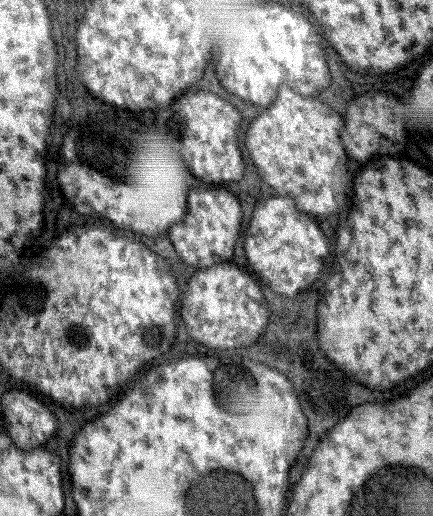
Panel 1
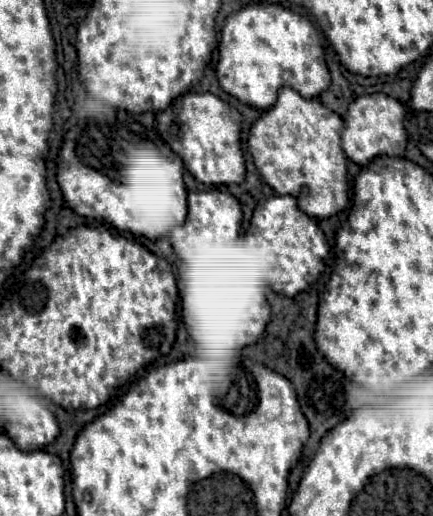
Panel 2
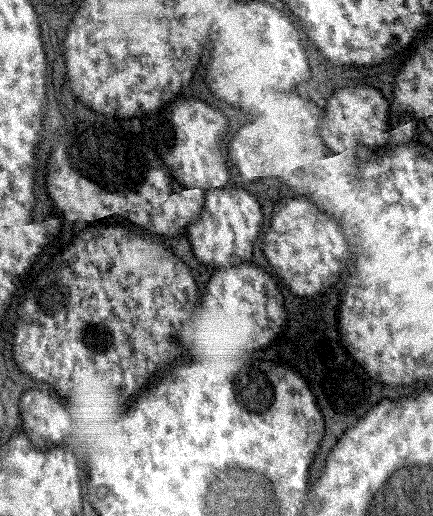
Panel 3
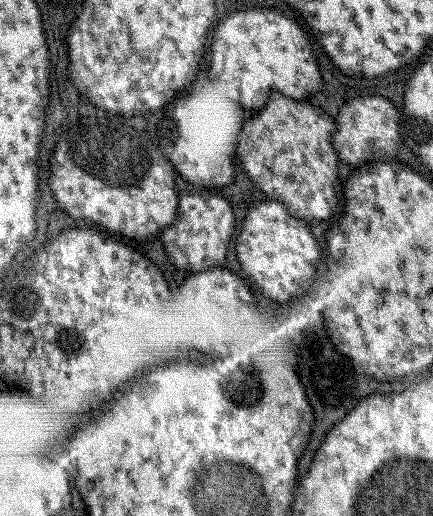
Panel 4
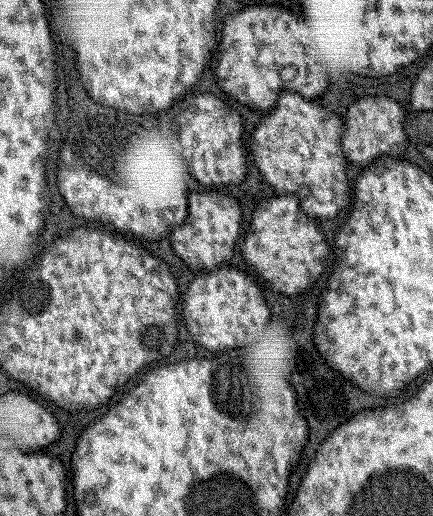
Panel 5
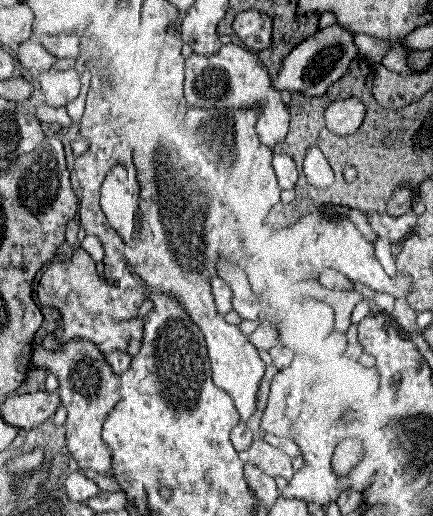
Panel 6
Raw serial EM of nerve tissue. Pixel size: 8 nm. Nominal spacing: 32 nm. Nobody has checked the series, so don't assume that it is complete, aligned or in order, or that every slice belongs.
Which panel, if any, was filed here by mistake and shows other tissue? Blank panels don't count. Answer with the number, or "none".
6

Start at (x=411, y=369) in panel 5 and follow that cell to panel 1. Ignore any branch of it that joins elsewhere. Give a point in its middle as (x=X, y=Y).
(x=417, y=267)

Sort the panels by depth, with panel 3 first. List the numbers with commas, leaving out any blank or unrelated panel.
3, 4, 1, 2, 5

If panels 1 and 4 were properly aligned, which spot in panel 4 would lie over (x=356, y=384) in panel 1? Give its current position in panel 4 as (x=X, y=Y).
(x=364, y=378)

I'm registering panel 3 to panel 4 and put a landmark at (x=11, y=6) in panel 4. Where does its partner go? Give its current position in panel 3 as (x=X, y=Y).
(x=8, y=11)

